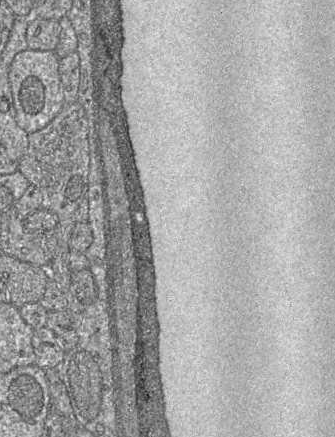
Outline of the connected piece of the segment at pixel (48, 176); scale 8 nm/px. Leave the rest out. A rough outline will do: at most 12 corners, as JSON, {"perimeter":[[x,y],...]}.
{"perimeter":[[65,103],[28,134],[17,170],[57,218],[48,267],[77,316],[68,266],[74,212],[87,201],[88,124]]}

